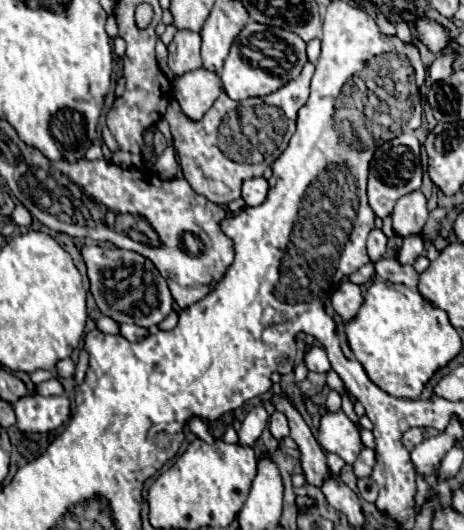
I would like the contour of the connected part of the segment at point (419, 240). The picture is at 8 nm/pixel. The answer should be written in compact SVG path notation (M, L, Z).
M419 232L415 236L405 236L399 252L399 262L401 264L413 264L419 254L425 252L425 236Z

